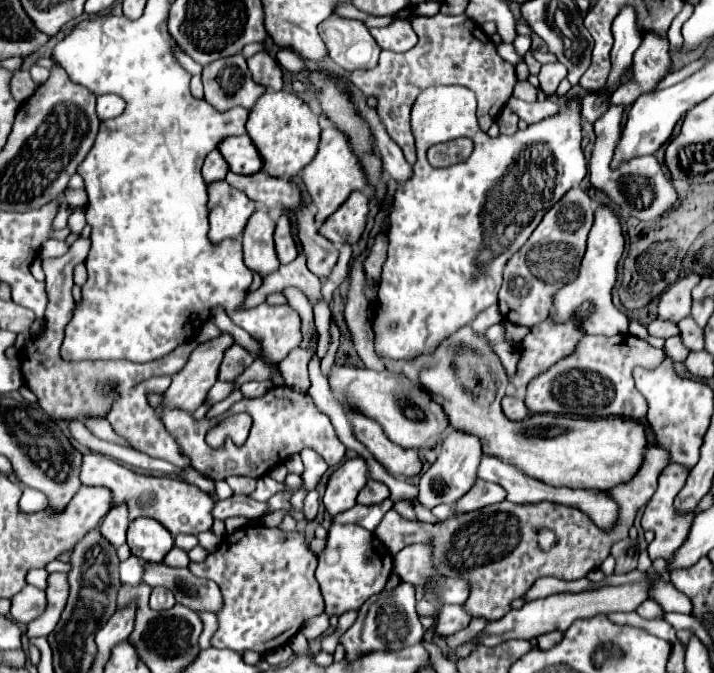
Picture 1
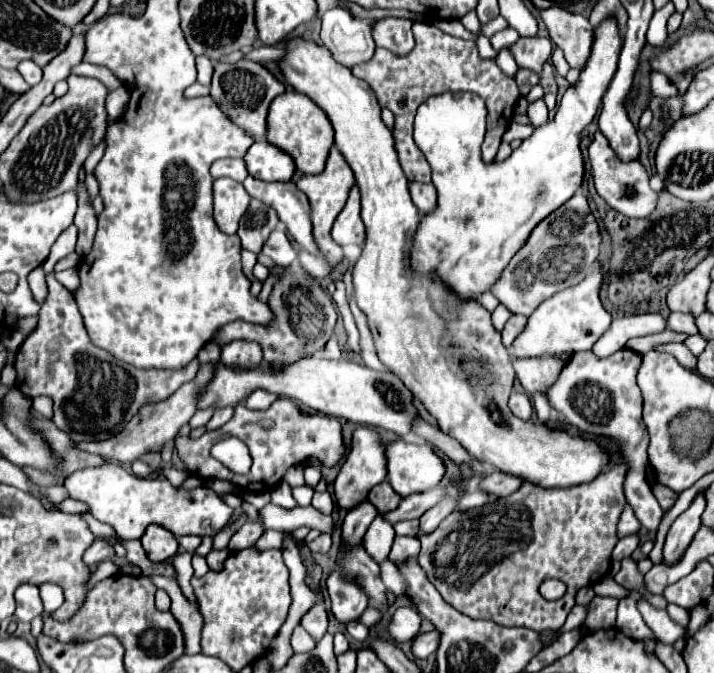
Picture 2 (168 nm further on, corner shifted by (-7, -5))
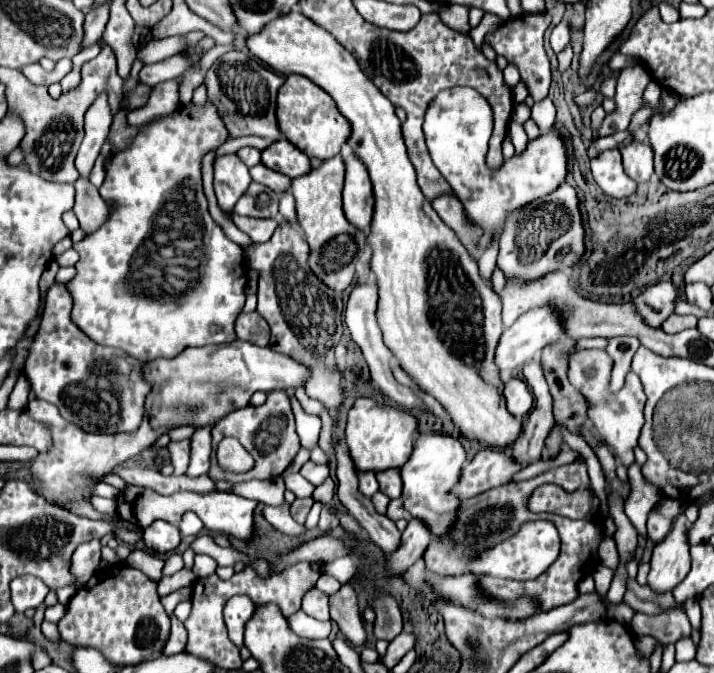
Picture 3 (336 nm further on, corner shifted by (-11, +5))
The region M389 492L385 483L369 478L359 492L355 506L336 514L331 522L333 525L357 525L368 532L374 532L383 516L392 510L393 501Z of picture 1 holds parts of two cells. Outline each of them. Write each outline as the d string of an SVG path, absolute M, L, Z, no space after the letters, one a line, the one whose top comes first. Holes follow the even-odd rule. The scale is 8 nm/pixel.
M368 479L365 487L359 492L356 503L363 505L373 505L378 502L383 502L390 498L390 490L385 483L379 482L374 479Z
M391 498L373 505L356 503L353 508L336 514L331 520L333 525L357 525L368 532L374 532L381 519L389 510L392 510L393 501Z

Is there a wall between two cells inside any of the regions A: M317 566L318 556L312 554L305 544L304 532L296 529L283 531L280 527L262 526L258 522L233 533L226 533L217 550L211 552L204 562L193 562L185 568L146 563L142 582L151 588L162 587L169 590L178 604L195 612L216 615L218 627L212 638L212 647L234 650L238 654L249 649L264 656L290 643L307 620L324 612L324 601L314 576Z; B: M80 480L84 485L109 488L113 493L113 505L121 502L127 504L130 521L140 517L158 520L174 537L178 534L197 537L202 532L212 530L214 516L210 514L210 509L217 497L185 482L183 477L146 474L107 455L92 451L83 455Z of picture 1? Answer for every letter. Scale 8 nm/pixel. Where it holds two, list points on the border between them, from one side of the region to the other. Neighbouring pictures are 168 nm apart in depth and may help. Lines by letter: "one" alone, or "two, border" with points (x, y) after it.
A: two, border (188, 567), (193, 573), (212, 579), (217, 584), (223, 602), (221, 609), (215, 614)
B: one

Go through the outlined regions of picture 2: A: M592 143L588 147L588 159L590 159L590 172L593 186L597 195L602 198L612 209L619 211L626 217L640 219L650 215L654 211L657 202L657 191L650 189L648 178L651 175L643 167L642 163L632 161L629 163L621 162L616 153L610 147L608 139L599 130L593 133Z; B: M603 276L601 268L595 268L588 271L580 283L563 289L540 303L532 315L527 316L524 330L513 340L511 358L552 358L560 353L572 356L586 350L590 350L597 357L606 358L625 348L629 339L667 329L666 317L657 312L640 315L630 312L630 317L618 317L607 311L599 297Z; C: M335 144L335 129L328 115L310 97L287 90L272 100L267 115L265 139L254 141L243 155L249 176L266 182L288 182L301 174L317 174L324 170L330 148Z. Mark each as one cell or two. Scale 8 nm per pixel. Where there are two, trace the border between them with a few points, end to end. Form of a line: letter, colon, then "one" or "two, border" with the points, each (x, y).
A: one
B: two, border (614, 315), (608, 328), (590, 349)
C: two, border (265, 139), (284, 150), (291, 157), (298, 174)

